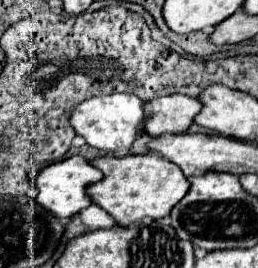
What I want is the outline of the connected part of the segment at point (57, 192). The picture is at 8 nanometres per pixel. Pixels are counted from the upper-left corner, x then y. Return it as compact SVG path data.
M72 156L66 158L62 162L50 164L46 168L42 168L36 174L36 188L38 188L38 202L50 210L54 216L58 216L60 220L70 220L72 216L76 216L78 212L82 212L84 208L88 208L92 204L92 200L86 194L86 188L94 182L100 182L104 178L104 174L92 166L86 158L82 156Z

